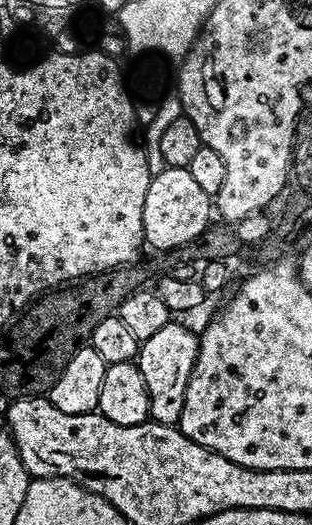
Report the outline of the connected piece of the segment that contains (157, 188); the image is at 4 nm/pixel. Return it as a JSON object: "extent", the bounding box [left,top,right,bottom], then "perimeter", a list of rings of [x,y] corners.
{"extent":[143,166,211,252],"perimeter":[[[165,166],[149,180],[147,196],[143,200],[143,232],[145,242],[160,252],[175,252],[183,244],[195,240],[211,225],[211,196],[199,188],[187,168]]]}

